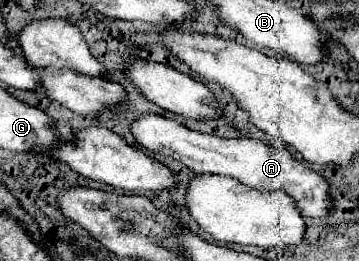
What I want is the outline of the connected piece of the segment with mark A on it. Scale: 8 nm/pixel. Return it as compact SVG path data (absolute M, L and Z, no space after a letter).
M155 112L143 114L131 124L131 136L135 142L143 148L147 148L153 154L171 156L179 162L183 162L187 168L191 168L195 174L219 174L239 180L241 184L261 190L261 192L277 192L285 190L297 204L299 212L305 218L327 218L331 210L331 198L329 198L329 184L323 176L315 174L307 166L303 166L299 160L291 156L287 148L267 146L259 140L227 140L219 136L201 134L195 130L189 130L187 126L179 124L175 118L167 118Z

